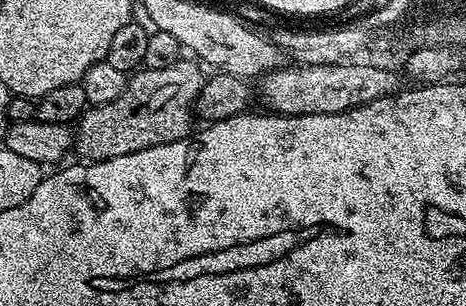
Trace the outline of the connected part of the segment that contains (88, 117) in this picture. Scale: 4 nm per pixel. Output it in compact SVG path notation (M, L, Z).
M182 60L171 64L171 68L138 69L126 81L123 92L119 92L115 100L102 106L89 106L75 126L76 153L79 152L83 157L89 158L85 160L90 163L102 162L115 156L127 156L131 152L143 152L143 148L155 148L159 144L171 144L175 140L190 137L194 129L197 97L203 83L202 67L196 61L193 62Z

